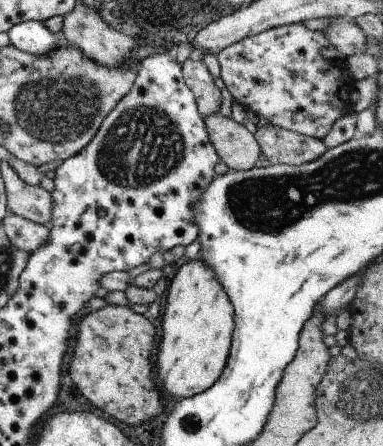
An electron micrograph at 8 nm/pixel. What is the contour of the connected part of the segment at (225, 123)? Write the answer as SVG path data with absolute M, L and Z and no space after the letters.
M221 113L204 118L210 142L229 169L247 171L256 166L262 149L254 134L246 127Z

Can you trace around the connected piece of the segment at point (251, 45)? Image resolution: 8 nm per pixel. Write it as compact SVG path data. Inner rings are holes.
M302 23L275 27L241 39L218 53L220 78L233 98L246 111L251 110L254 114L263 116L274 126L323 140L336 120L342 118L350 108L348 84L346 80L342 80L342 77L346 77L346 67L343 62L322 58L320 50L324 47L332 46L327 42L323 32L314 32Z

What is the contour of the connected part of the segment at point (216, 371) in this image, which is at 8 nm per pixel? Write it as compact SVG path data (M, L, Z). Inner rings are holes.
M200 257L186 262L168 285L156 360L158 384L174 398L193 397L214 386L226 368L235 327L234 310L216 274Z

